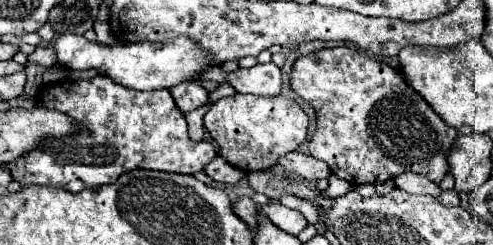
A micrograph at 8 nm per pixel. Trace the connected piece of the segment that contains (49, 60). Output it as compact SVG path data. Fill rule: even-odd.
M37 47L34 53L28 56L27 64L37 64L52 67L57 63L57 57L52 47Z

